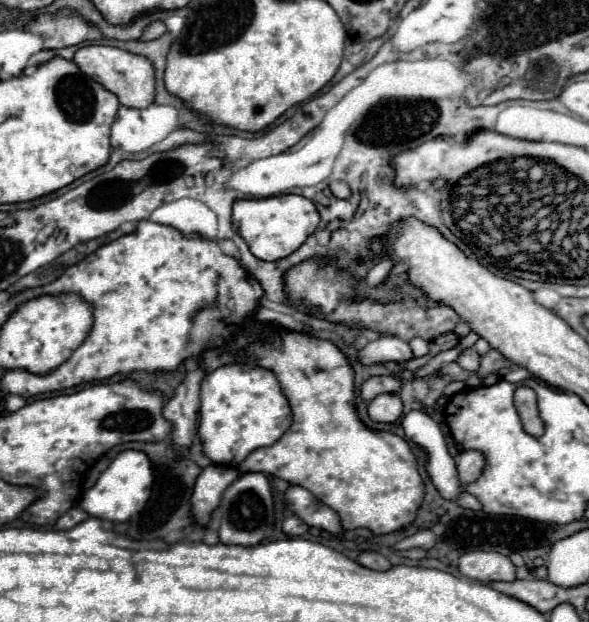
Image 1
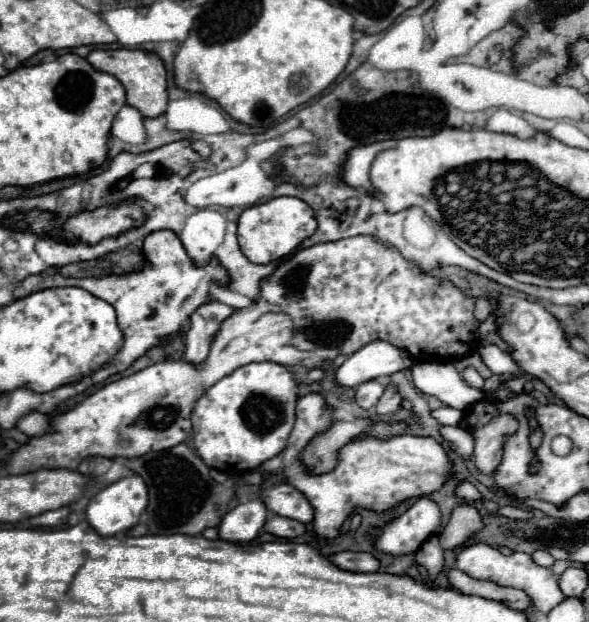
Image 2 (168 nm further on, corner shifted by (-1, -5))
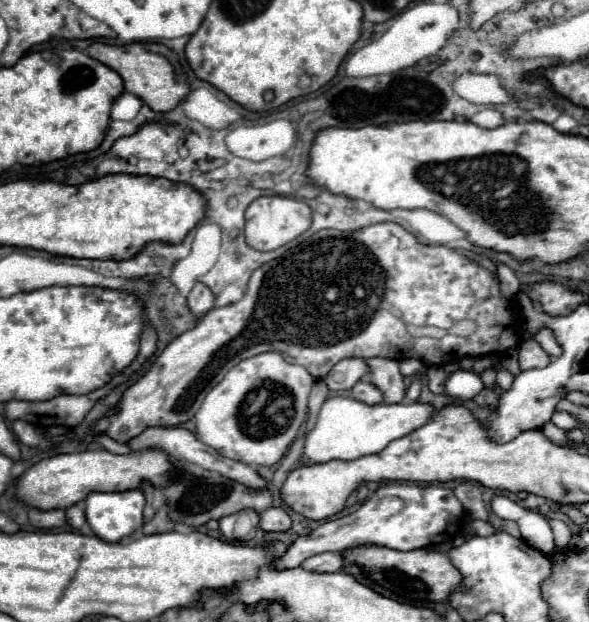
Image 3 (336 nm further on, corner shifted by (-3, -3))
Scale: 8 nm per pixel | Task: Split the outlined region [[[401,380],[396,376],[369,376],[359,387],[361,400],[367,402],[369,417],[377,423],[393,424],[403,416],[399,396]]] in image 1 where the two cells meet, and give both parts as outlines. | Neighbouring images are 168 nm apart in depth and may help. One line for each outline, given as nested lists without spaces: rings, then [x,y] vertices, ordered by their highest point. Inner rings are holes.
[[[369,376],[359,387],[361,400],[364,402],[372,401],[377,395],[382,393],[397,393],[401,391],[401,380],[396,376]]]
[[[382,393],[367,405],[369,417],[377,423],[393,424],[403,416],[403,403],[397,393]]]

